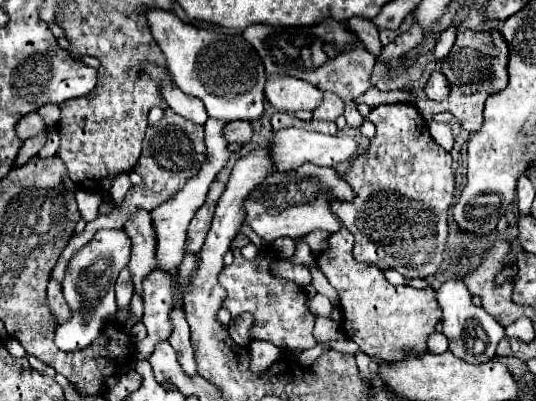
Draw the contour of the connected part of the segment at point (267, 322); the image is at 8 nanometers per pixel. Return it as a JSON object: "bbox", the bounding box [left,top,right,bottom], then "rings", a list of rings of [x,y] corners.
{"bbox":[220,248,316,350],"rings":[[[234,248],[234,262],[226,266],[220,274],[220,284],[226,288],[228,298],[224,300],[224,308],[230,310],[232,318],[240,316],[242,312],[252,312],[256,322],[250,332],[254,340],[268,340],[278,348],[286,350],[306,350],[316,346],[312,336],[314,316],[306,308],[306,294],[290,280],[280,280],[270,274],[270,266],[274,256],[268,256],[266,249],[261,249],[253,260],[246,260],[240,256],[240,250]]]}

